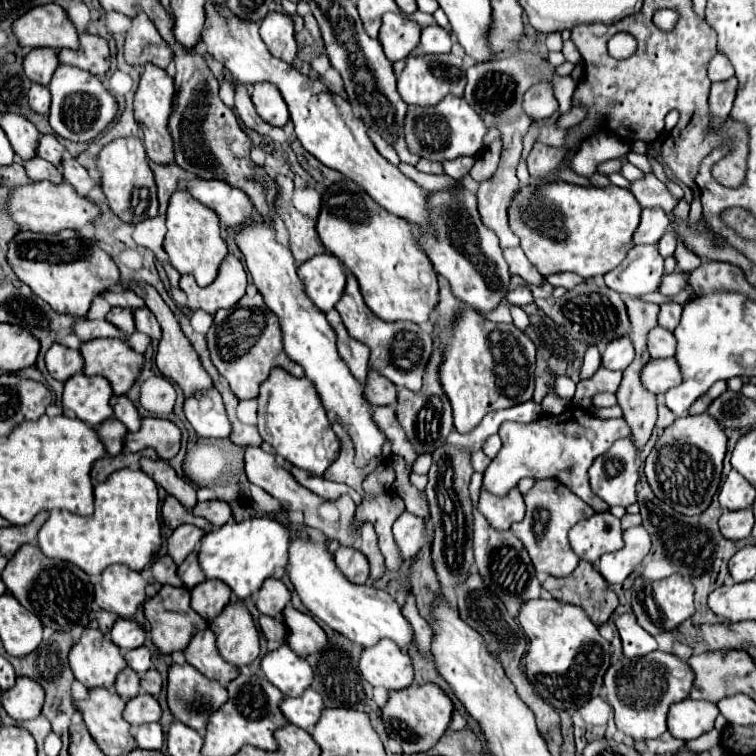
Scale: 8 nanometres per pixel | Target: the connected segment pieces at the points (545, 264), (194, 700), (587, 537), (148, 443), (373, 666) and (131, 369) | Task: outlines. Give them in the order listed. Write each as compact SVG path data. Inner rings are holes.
M557 180L547 186L521 188L515 202L511 202L509 222L511 230L521 238L521 248L525 256L539 270L541 276L549 276L555 272L575 272L581 278L593 278L599 274L607 274L623 262L627 252L633 248L631 236L639 226L639 214L641 206L627 188L593 188Z
M173 664L169 668L169 682L167 682L167 702L169 702L169 710L173 712L173 716L177 720L181 720L183 724L187 724L189 728L197 730L199 734L203 734L207 718L211 712L215 712L219 706L223 706L227 702L227 690L215 682L215 680L207 680L203 674L199 674L199 670L195 670L191 664Z
M611 512L593 514L569 530L573 552L587 562L597 562L607 552L617 552L623 546L621 524Z
M143 418L141 428L137 432L125 434L127 452L155 448L155 452L163 460L171 460L179 452L179 442L181 442L181 430L173 422L159 418Z
M387 638L379 640L375 646L363 648L359 670L371 686L383 686L387 690L401 690L413 682L409 654Z
M117 338L83 342L79 352L85 360L83 374L105 376L111 382L113 392L117 396L125 394L133 386L135 374L143 366L143 354L133 352L133 348L125 340Z

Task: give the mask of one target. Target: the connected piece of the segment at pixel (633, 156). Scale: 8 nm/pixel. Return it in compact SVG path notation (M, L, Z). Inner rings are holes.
M629 152L627 156L625 156L631 164L635 164L639 170L643 170L643 172L651 172L651 166L649 166L649 162L647 162L647 156L643 156L643 154L637 154L637 152Z

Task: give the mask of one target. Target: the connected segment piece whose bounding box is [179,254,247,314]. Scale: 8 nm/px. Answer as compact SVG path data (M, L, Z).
M227 254L219 266L215 282L201 288L193 276L181 276L179 286L187 294L191 310L205 310L215 314L219 308L233 308L245 296L247 274L239 258Z

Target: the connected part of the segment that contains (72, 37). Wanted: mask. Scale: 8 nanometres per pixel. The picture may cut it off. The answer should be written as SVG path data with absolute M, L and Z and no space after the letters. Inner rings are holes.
M57 4L35 6L13 22L13 34L23 48L69 48L79 46L77 30Z

